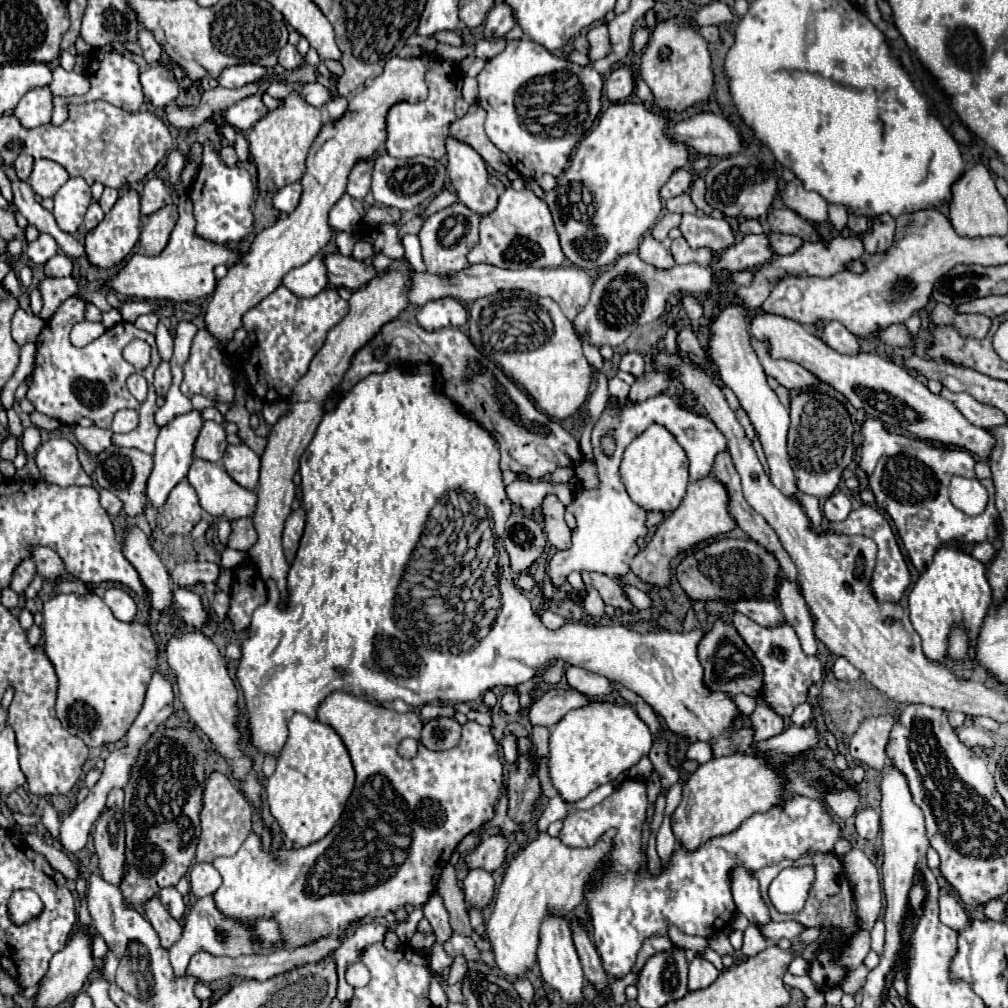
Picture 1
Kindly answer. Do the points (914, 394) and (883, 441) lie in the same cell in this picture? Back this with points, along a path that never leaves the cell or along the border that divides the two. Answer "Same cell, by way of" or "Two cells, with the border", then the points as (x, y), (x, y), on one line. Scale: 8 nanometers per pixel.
Two cells, with the border (868, 417), (879, 419), (881, 422), (883, 422), (883, 424), (886, 427)

